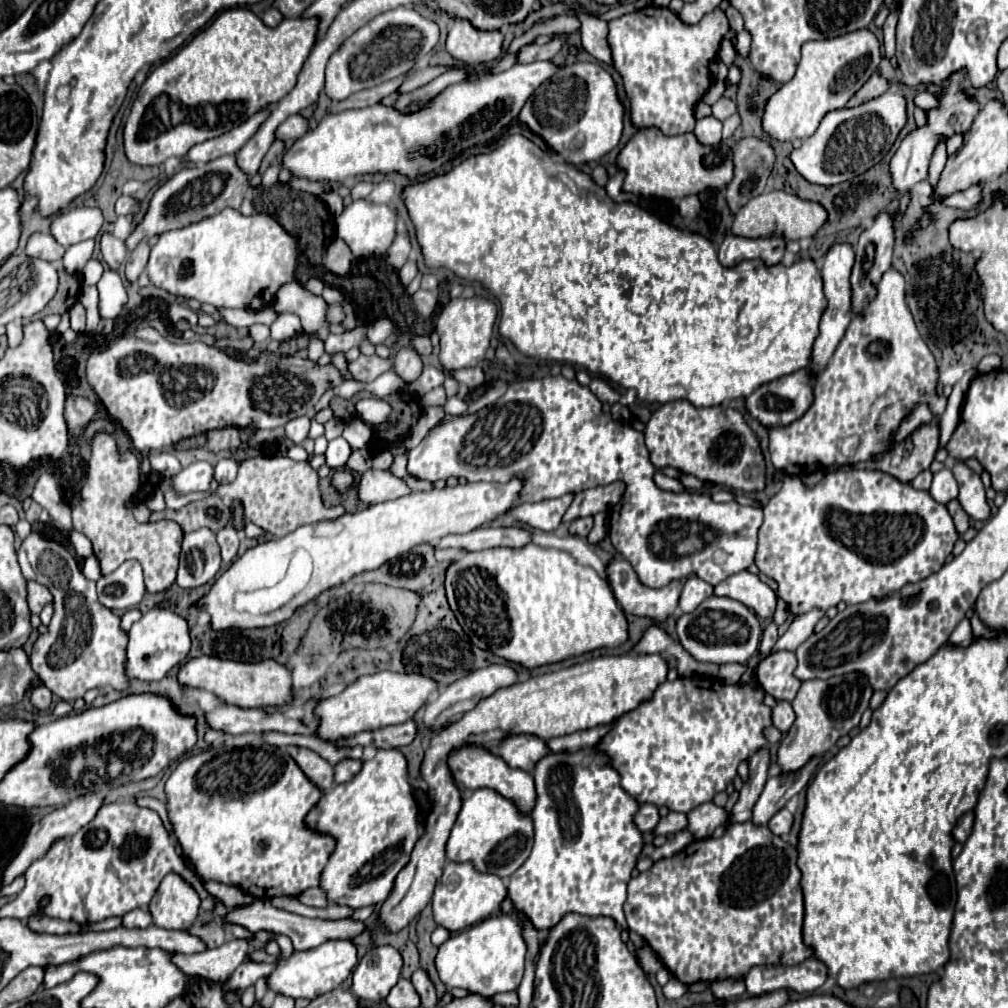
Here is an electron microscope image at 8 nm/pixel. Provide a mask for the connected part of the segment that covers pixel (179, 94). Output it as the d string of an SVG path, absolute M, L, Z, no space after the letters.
M249 9L223 11L209 27L199 31L175 55L157 65L141 85L123 129L125 153L129 161L137 165L159 165L169 157L185 157L193 145L231 131L265 105L279 103L295 87L301 65L313 49L315 33L315 19L283 19L279 27L271 29L263 25L263 21Z

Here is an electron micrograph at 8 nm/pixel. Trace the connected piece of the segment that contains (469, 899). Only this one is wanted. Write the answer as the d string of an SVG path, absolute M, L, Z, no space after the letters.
M447 863L443 867L443 875L437 881L435 895L433 895L433 917L435 923L449 929L449 931L463 931L487 917L491 917L501 901L507 897L505 883L489 873L475 873L471 863Z

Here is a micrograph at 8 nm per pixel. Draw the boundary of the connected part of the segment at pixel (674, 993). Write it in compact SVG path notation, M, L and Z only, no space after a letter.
M671 977L669 979L669 983L663 987L663 995L665 997L669 997L669 999L679 999L679 997L683 997L687 993L687 985L683 985L679 979L675 979L675 977Z

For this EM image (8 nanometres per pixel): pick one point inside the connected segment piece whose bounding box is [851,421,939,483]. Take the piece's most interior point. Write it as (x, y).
(907, 459)

